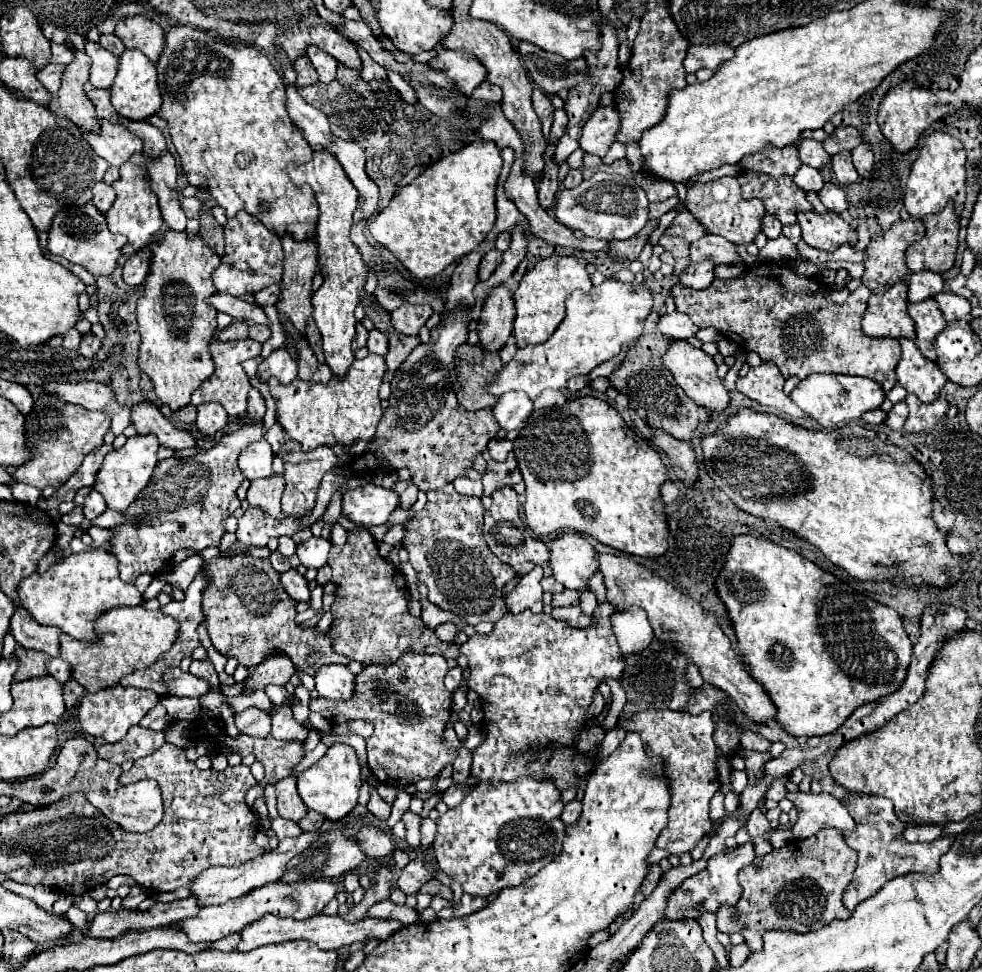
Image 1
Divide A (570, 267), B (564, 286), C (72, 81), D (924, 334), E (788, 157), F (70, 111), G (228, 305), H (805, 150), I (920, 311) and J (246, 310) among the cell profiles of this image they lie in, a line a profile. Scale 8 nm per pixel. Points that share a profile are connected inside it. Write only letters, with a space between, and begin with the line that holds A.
A B
C F
D I
E
G J
H

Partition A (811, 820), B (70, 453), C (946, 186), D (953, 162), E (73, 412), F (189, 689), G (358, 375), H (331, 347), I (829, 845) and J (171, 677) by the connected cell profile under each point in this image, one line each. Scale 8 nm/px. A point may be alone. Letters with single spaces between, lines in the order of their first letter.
A
B E
C D
F J
G
H
I

